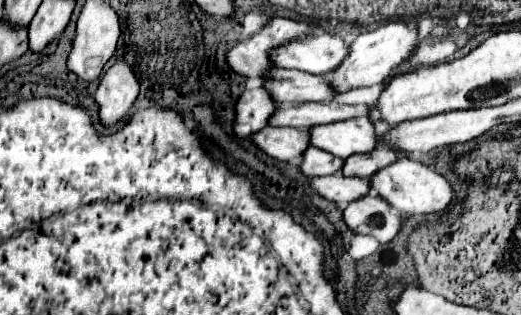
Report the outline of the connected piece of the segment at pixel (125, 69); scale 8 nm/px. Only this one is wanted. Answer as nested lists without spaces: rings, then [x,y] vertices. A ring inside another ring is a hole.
[[[124,61],[114,63],[100,79],[94,93],[98,105],[98,117],[104,127],[124,121],[138,97],[138,81]]]

